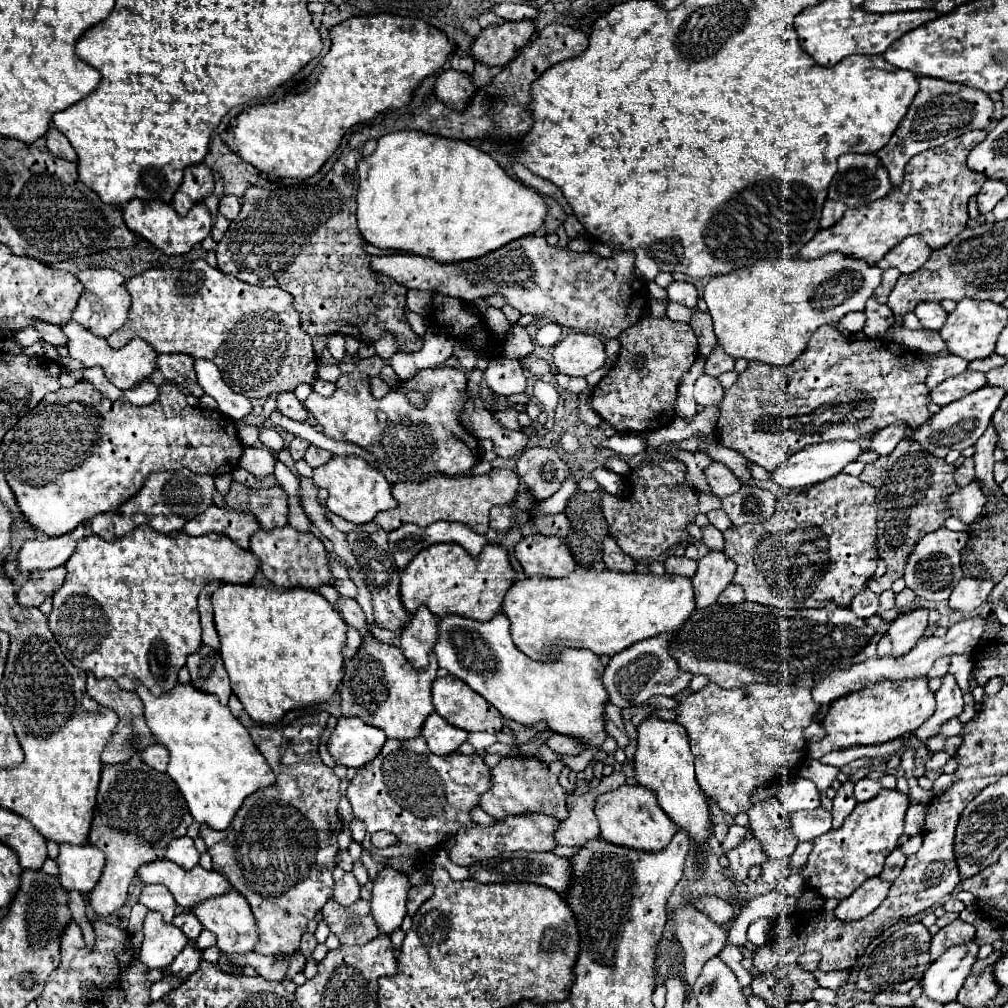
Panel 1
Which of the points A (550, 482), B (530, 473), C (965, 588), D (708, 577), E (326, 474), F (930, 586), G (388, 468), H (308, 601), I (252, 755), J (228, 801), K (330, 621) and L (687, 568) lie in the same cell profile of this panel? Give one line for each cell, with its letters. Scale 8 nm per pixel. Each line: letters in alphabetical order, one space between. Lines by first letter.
A B
C
D
E
F
G
H K
I J
L

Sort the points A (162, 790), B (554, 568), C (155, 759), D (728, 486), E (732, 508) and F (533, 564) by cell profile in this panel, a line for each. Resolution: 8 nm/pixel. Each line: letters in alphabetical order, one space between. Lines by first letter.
A
B F
C
D
E

